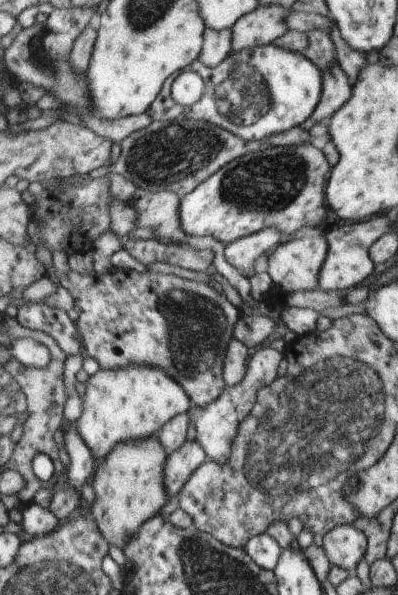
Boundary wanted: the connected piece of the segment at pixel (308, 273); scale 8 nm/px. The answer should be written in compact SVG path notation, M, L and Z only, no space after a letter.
M298 233L293 238L280 243L268 254L267 271L279 293L314 290L318 286L318 274L327 258L329 244L324 233Z

